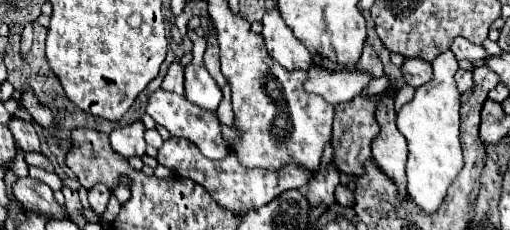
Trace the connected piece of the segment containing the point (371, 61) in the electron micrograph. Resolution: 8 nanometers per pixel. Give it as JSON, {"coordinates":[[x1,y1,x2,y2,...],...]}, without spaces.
{"coordinates":[[366,45,364,51,362,51,362,57,360,57,360,61,358,61,358,71,360,71,360,73,370,73,372,77,382,77,382,75,384,75,382,63,380,63,376,51,374,51,370,45]]}

